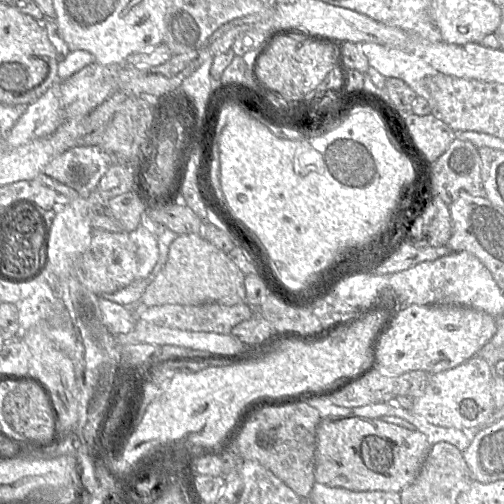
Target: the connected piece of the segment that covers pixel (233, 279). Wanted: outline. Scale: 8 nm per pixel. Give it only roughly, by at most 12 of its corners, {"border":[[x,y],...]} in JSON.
{"border":[[201,234],[179,235],[137,304],[246,303],[245,277]]}

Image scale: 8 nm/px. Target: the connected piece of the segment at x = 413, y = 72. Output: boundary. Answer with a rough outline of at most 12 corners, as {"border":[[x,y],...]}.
{"border":[[375,43],[361,44],[370,67],[403,80],[437,116],[426,78],[439,72],[422,58]]}

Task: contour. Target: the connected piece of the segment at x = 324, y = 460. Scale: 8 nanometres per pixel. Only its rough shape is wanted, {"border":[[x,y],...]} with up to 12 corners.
{"border":[[328,416],[314,480],[401,492],[430,444],[379,418]]}

